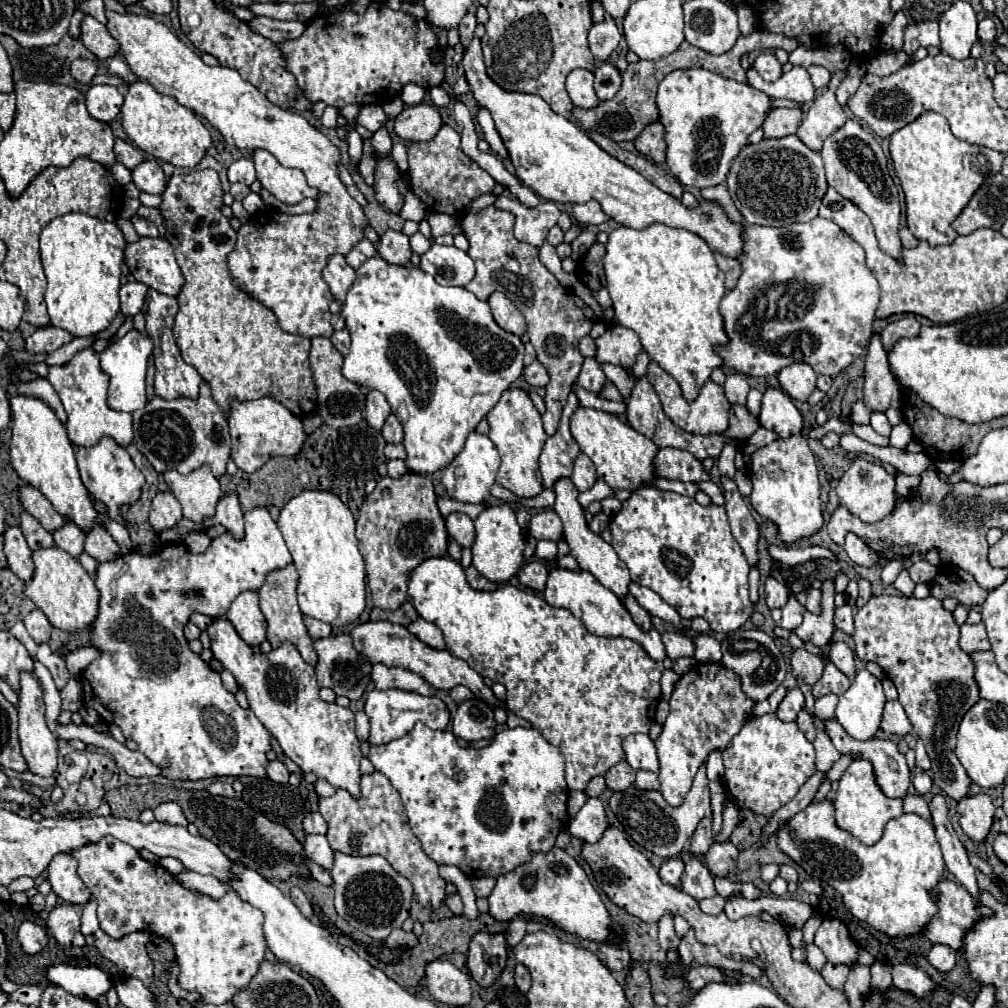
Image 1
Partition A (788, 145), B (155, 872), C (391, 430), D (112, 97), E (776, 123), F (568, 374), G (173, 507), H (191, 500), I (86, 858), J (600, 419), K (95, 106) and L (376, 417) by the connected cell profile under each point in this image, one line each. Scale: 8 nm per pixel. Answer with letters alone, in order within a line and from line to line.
A
B I
C
D K
E
F
G
H
J
L

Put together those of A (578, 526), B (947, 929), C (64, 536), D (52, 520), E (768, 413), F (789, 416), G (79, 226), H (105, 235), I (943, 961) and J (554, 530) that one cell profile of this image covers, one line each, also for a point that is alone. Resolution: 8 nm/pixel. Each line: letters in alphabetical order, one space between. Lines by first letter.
A
B
C
D
E F
G H
I
J

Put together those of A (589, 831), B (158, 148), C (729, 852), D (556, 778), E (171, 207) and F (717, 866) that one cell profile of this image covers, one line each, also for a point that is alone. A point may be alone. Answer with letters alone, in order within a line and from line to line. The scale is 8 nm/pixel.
A
B
C F
D
E

